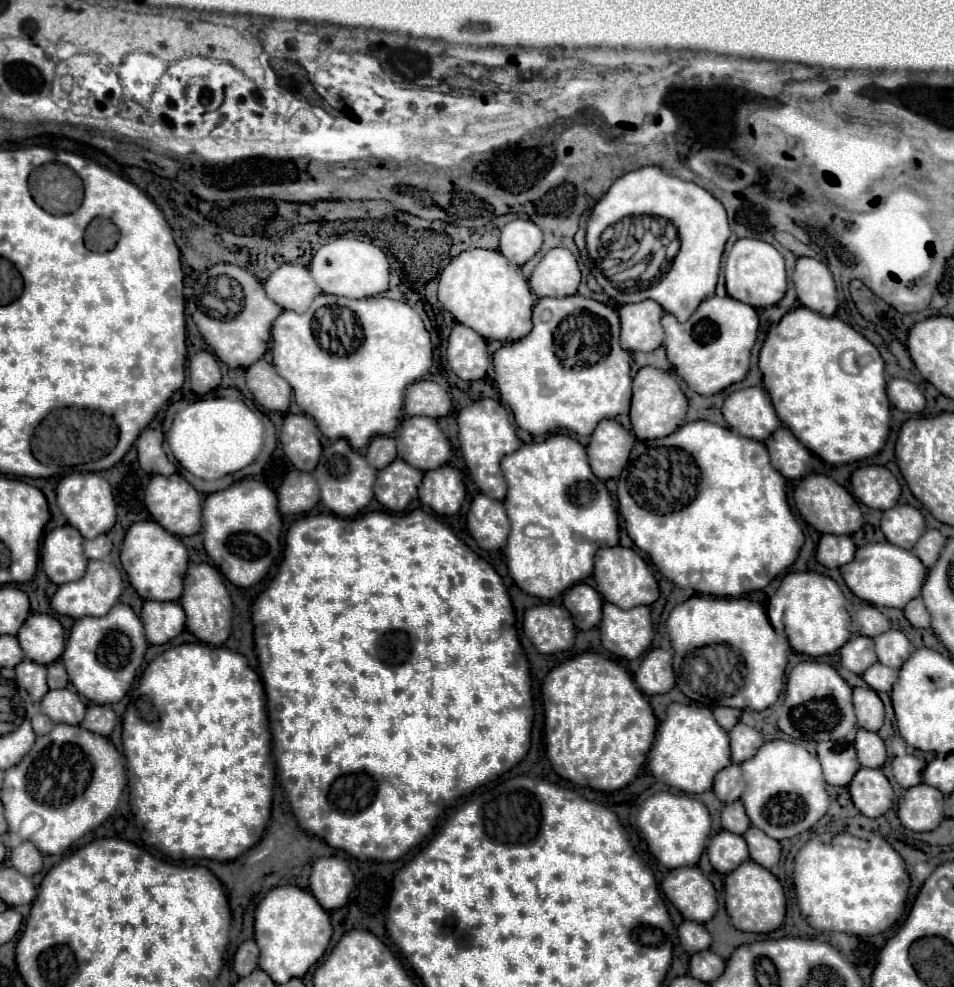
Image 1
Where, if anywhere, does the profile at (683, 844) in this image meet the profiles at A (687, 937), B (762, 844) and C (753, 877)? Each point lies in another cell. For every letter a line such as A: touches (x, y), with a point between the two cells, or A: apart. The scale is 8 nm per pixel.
A: apart
B: apart
C: apart

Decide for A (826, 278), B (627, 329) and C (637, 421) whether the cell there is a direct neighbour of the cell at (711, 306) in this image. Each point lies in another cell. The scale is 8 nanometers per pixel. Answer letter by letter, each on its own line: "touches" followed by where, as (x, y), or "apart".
A: apart
B: touches (662, 328)
C: touches (676, 376)

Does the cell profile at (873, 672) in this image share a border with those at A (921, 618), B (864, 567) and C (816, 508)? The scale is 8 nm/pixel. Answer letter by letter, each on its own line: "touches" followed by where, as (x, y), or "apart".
A: apart
B: apart
C: apart

